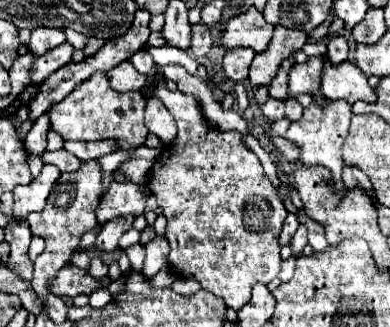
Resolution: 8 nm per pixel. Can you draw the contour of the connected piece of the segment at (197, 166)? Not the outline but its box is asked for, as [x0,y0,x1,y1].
[142,76,286,310]

